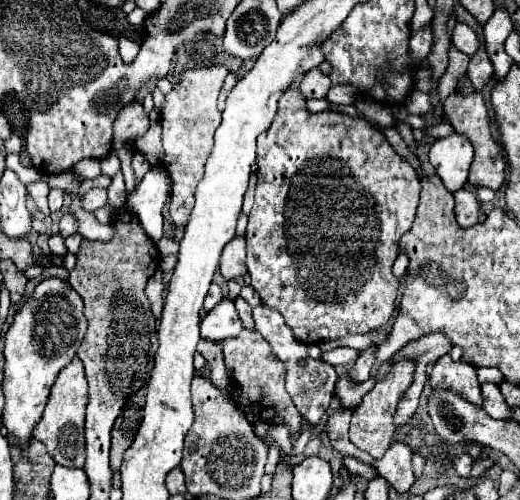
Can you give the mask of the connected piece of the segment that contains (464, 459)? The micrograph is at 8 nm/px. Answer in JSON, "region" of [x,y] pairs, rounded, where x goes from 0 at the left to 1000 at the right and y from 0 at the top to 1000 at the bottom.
{"region":[[[890,906],[890,910],[875,910],[867,926],[871,926],[871,934],[879,938],[879,946],[887,954],[904,956],[904,944],[908,940],[912,920],[900,908]]]}

